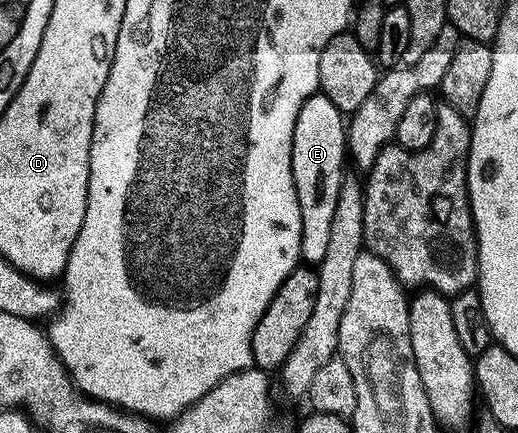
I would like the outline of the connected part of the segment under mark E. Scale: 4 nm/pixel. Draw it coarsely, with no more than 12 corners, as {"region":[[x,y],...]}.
{"region":[[305,102],[293,138],[301,260],[320,266],[348,167],[348,121]]}

